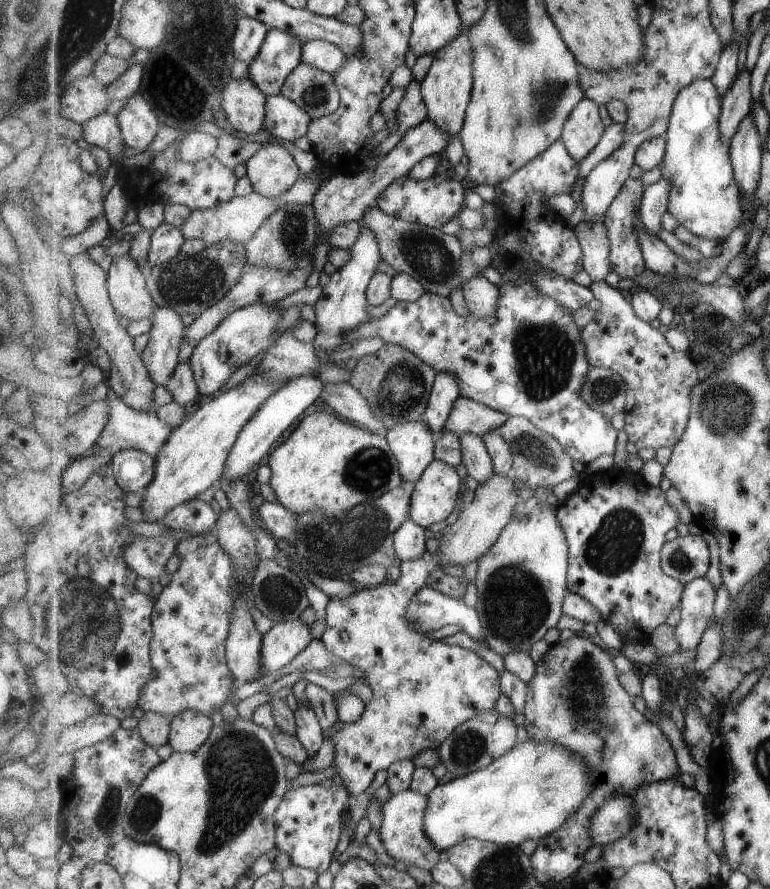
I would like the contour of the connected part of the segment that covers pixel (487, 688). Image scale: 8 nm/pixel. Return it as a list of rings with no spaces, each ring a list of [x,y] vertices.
[[[416,559],[411,561],[405,561],[401,564],[401,574],[400,577],[393,583],[384,583],[380,586],[375,587],[360,587],[358,592],[354,596],[347,596],[347,598],[330,598],[328,605],[326,606],[326,629],[320,638],[327,646],[327,652],[331,652],[331,654],[335,654],[341,662],[347,662],[347,664],[351,664],[351,666],[355,666],[359,672],[363,672],[364,678],[369,682],[369,685],[373,688],[373,698],[369,700],[369,704],[366,705],[367,710],[363,714],[363,717],[357,722],[351,725],[349,724],[337,724],[335,723],[331,729],[325,731],[326,739],[329,741],[335,742],[335,748],[337,748],[337,754],[335,756],[335,766],[337,766],[337,773],[340,778],[344,781],[346,785],[346,790],[352,795],[357,796],[357,794],[361,794],[361,792],[365,792],[369,786],[371,786],[371,782],[375,780],[375,774],[379,772],[379,770],[387,770],[393,762],[397,762],[397,760],[413,760],[413,758],[417,757],[417,754],[423,752],[423,750],[429,749],[439,749],[441,744],[445,740],[448,740],[461,724],[472,720],[483,712],[483,710],[493,710],[495,708],[495,703],[501,697],[503,693],[503,674],[499,674],[485,658],[481,658],[479,654],[475,654],[475,652],[471,652],[471,650],[465,650],[459,646],[449,645],[443,640],[435,640],[435,638],[430,637],[427,634],[421,634],[421,632],[417,632],[417,630],[411,630],[409,628],[409,624],[407,624],[407,618],[403,620],[403,598],[407,598],[407,592],[419,592],[423,587],[423,574],[427,571],[431,570],[429,565],[425,565],[423,559]]]

